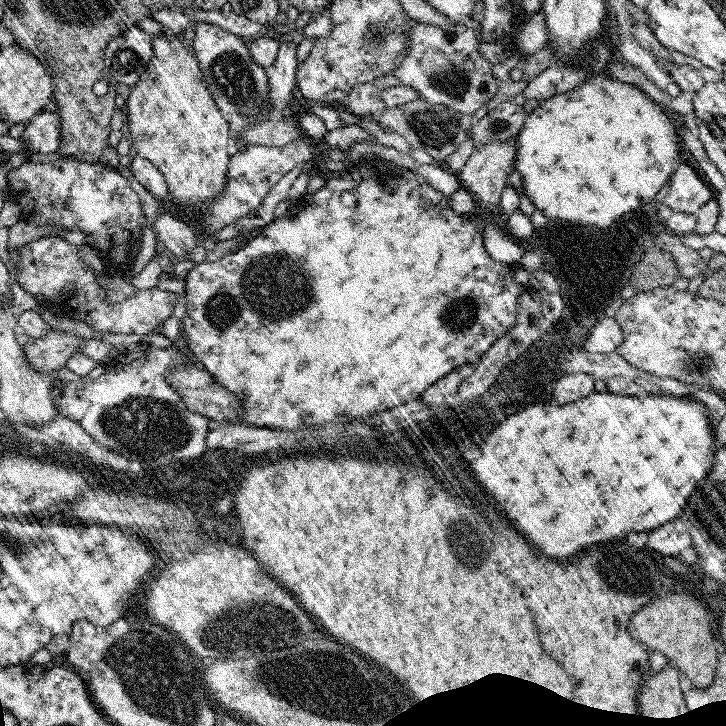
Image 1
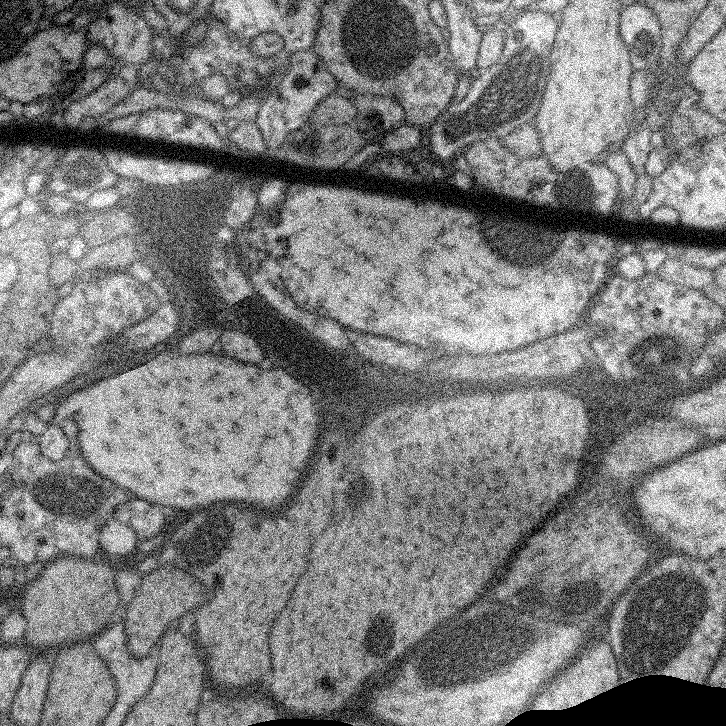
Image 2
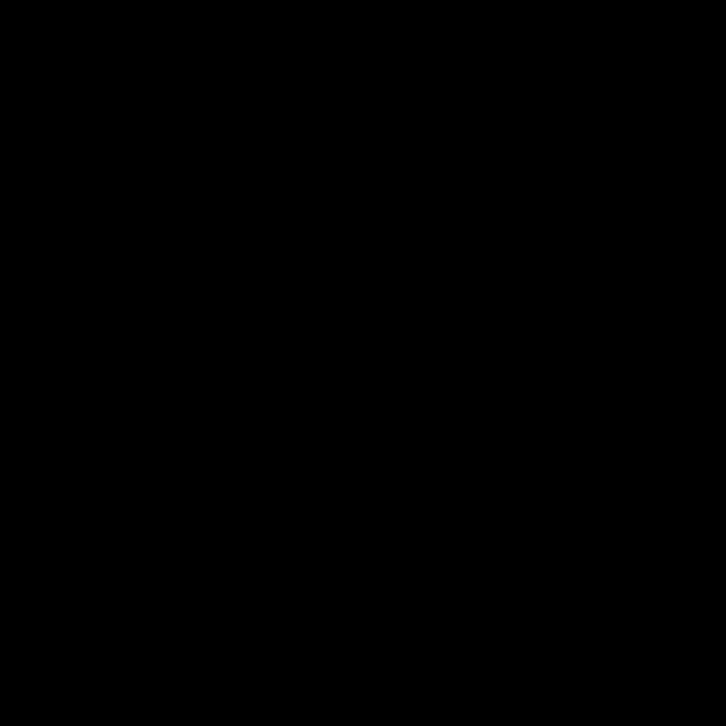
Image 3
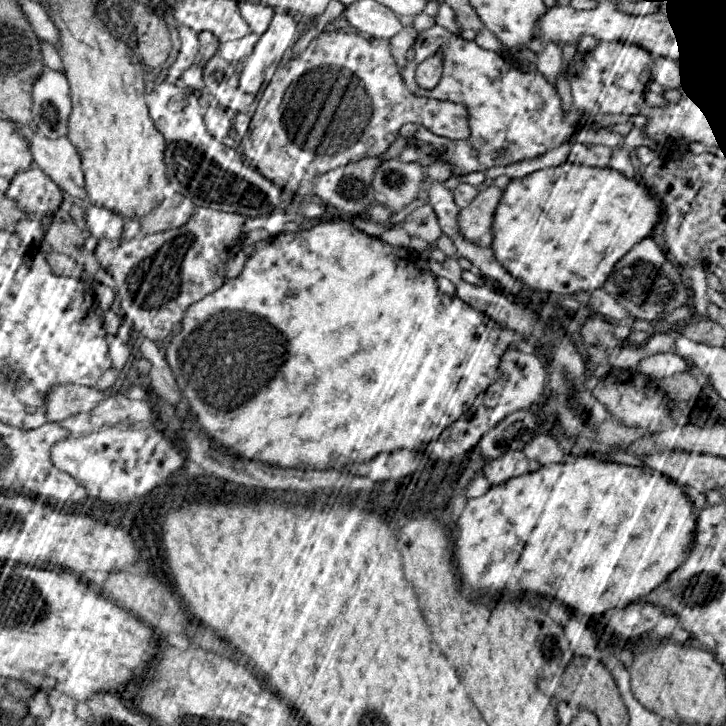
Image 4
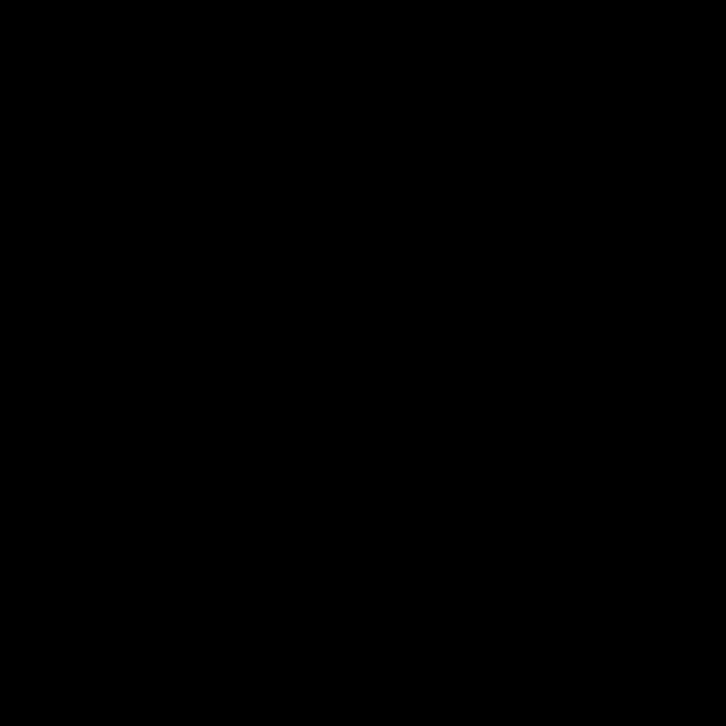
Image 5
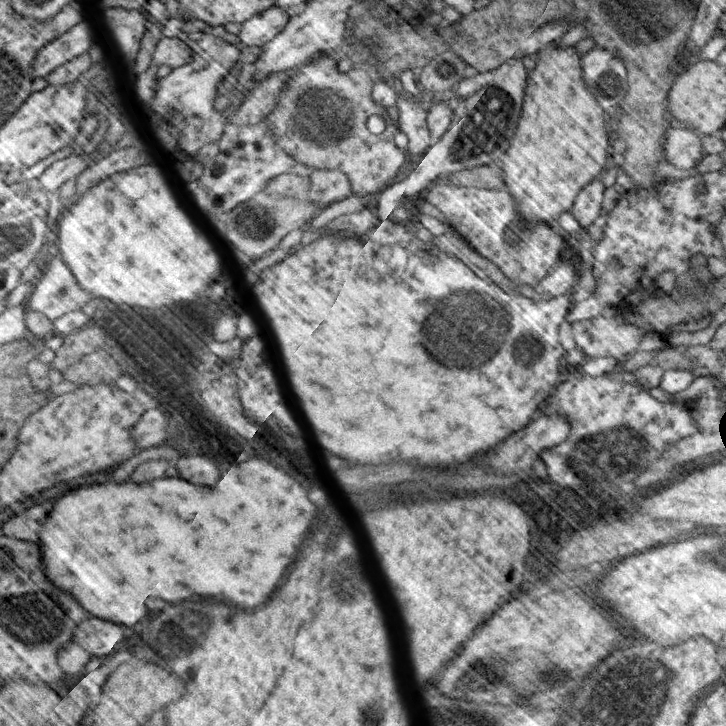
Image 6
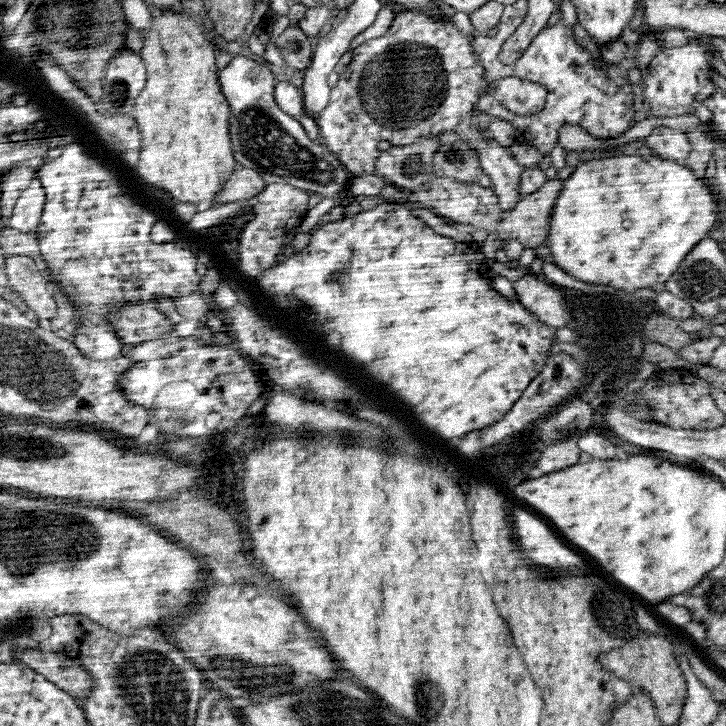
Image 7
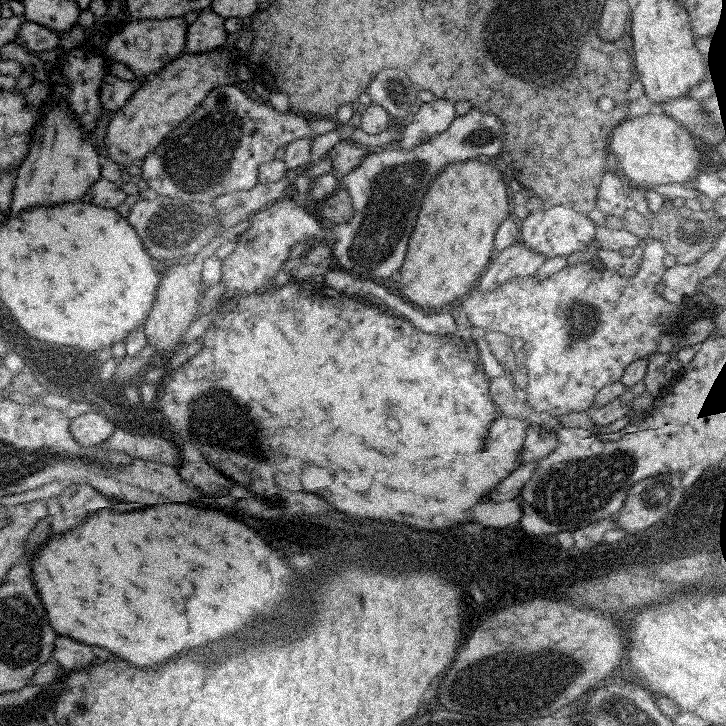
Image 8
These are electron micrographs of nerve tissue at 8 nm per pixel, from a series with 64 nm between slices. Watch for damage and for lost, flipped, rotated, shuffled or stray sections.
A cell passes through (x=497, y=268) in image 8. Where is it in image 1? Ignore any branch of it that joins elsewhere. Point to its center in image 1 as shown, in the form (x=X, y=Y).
(x=175, y=235)

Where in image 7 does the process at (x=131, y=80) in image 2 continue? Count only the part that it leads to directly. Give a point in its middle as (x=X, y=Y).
(x=671, y=145)

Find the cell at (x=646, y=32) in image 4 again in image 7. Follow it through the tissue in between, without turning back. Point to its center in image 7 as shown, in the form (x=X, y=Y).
(x=701, y=19)

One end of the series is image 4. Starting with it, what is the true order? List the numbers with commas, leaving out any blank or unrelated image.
4, 7, 2, 6, 1, 8

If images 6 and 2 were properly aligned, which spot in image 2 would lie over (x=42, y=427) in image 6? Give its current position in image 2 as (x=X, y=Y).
(x=65, y=317)

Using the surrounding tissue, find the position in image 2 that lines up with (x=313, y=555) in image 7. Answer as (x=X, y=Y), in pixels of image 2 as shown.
(x=509, y=489)

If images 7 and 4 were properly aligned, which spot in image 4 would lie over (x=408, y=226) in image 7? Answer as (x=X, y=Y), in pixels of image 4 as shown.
(x=347, y=243)

